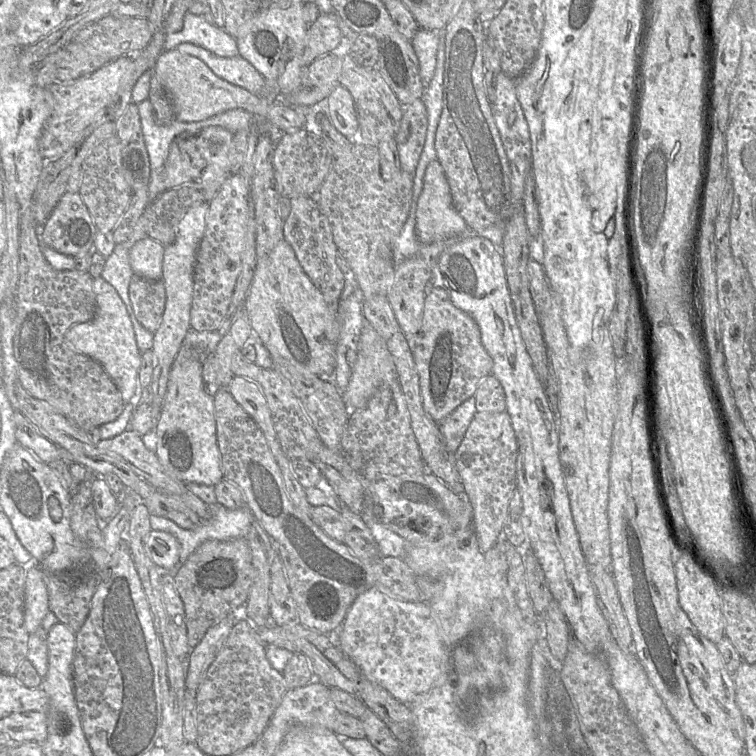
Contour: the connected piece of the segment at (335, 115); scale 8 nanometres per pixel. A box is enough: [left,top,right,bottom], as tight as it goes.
[326,84,358,139]

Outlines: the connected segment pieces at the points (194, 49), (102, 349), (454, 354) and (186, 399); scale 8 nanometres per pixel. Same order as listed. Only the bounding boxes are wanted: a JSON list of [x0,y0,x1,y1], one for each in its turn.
[[177,42,265,95],[66,276,142,403],[413,286,493,423],[155,359,224,486]]

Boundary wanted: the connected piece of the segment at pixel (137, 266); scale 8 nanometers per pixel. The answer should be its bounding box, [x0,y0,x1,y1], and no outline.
[129,237,165,280]

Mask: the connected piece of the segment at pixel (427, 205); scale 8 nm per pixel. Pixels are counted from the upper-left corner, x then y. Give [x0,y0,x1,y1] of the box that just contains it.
[415,160,466,244]

